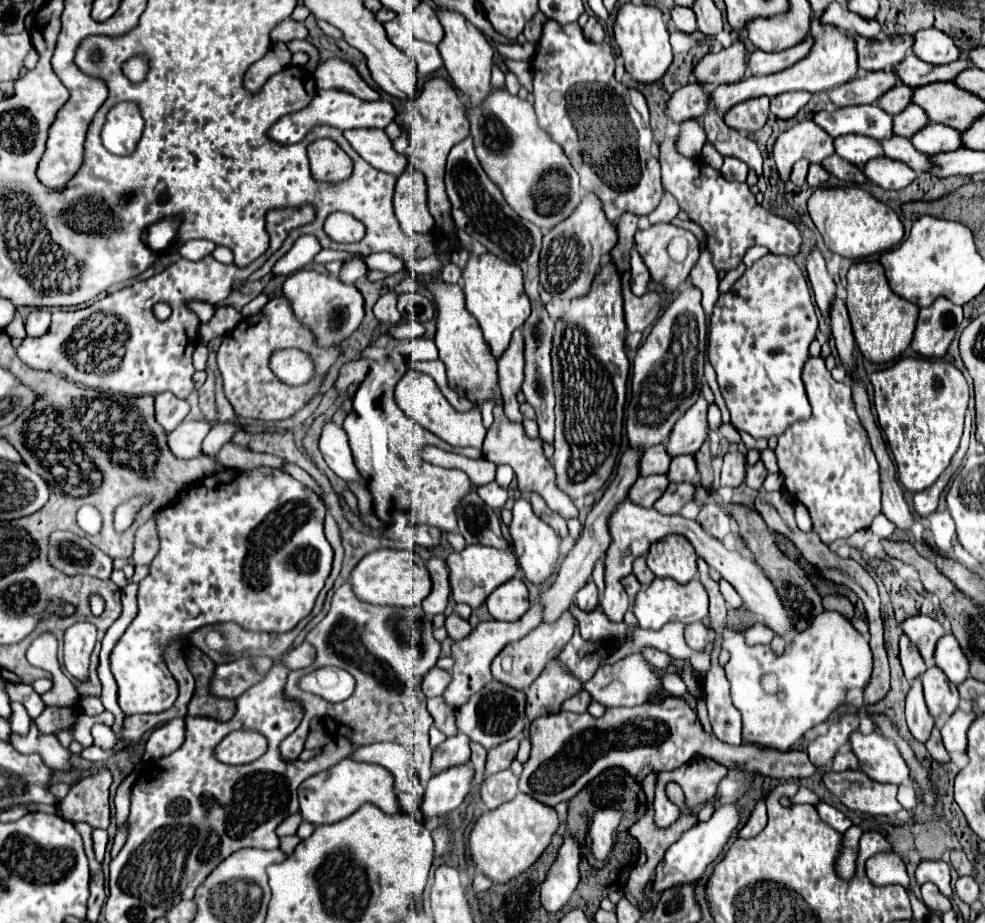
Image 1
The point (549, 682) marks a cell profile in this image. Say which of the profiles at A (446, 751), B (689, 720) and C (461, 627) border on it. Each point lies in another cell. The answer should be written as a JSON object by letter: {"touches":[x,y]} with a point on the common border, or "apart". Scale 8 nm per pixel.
{"A":"apart","B":{"touches":[545,715]},"C":"apart"}

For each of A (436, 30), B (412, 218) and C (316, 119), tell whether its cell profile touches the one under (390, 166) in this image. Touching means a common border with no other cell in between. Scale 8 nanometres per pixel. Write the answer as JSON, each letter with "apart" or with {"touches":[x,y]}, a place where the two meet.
{"A":"apart","B":{"touches":[403,172]},"C":{"touches":[363,127]}}

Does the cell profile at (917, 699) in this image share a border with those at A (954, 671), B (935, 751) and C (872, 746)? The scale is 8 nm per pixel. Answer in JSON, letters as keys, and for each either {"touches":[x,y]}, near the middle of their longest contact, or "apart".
{"A":"apart","B":{"touches":[930,733]},"C":"apart"}

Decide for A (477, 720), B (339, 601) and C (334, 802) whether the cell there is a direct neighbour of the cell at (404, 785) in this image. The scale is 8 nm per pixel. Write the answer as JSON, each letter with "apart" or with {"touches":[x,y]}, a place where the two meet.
{"A":"apart","B":{"touches":[389,741]},"C":{"touches":[371,762]}}

